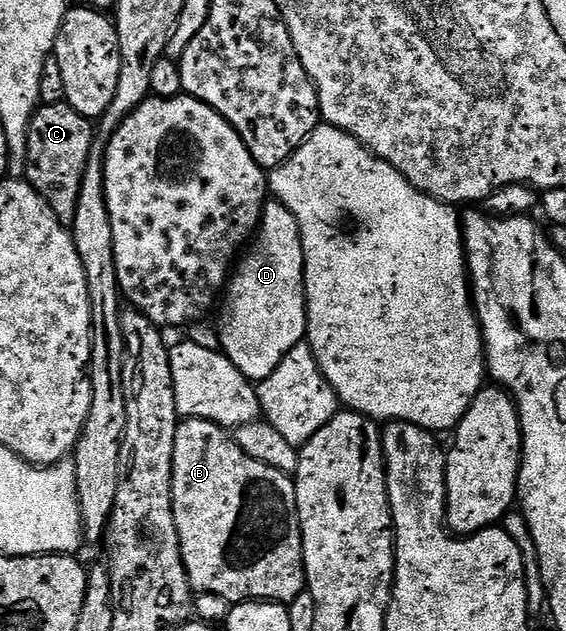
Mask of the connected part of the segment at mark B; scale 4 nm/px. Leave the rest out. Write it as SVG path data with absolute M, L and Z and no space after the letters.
M197 418L183 419L177 425L174 436L174 456L172 457L172 507L174 508L174 524L178 528L178 540L182 548L182 560L192 589L197 595L213 594L214 597L228 602L227 604L238 602L287 604L295 600L299 594L305 593L304 549L302 548L302 532L300 531L300 517L296 503L296 483L281 470L275 470L246 456L246 452L242 452L242 448L236 443L235 437L223 426L214 424L210 420L198 420Z

